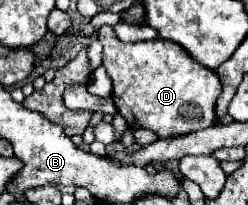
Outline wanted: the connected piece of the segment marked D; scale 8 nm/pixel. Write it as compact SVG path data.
M102 26L98 40L104 46L102 66L114 84L112 100L132 130L150 128L160 138L170 138L216 124L214 106L222 94L220 78L194 62L178 44L162 38L126 44L114 36L112 26Z

